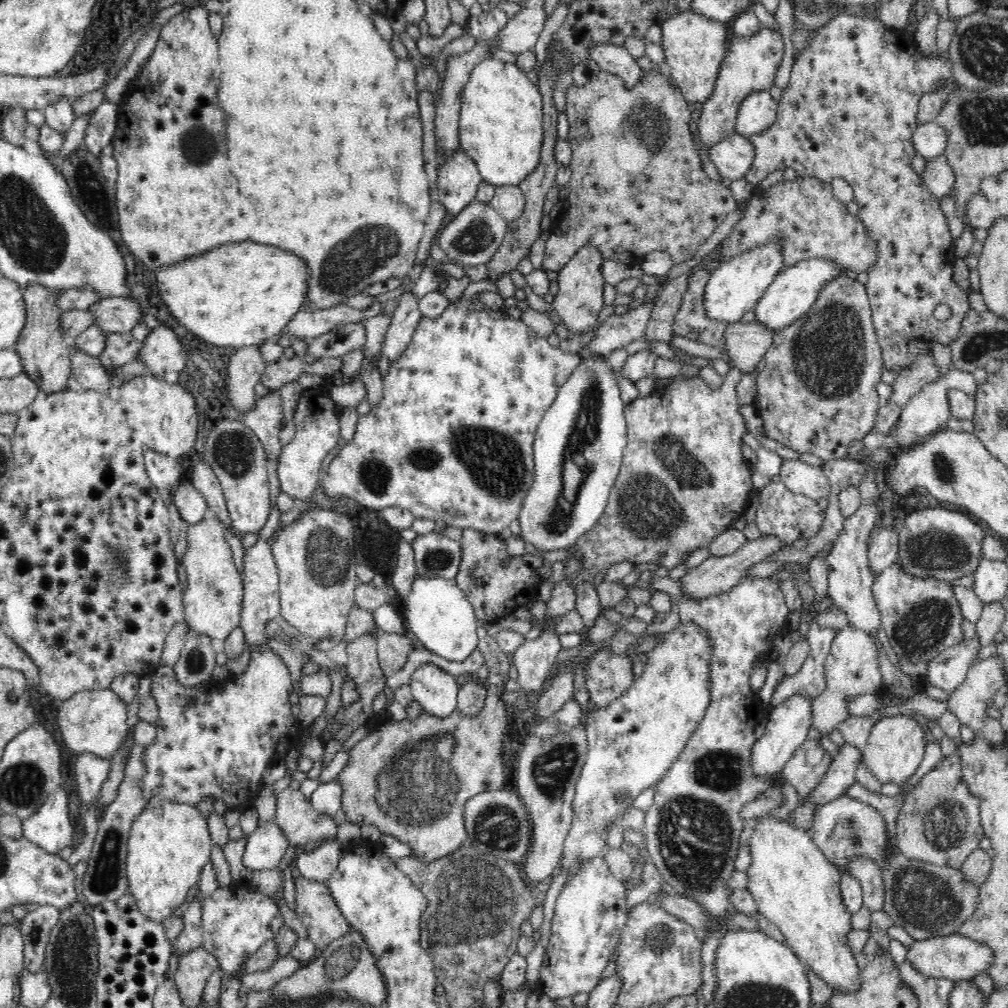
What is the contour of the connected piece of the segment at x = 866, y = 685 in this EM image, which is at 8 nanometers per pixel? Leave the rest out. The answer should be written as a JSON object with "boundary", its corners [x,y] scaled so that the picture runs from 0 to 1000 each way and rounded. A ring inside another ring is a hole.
{"boundary":[[[841,620],[831,624],[824,636],[823,647],[817,657],[819,681],[814,689],[807,692],[804,720],[819,729],[825,728],[837,712],[841,712],[841,692],[855,690],[856,688],[868,689],[875,681],[875,669],[871,658],[869,640],[863,629]]]}

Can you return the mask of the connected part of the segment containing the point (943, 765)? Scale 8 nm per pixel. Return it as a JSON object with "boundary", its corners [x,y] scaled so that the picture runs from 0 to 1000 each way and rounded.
{"boundary":[[[949,745],[935,752],[898,792],[888,830],[892,844],[899,851],[951,863],[959,849],[971,841],[971,834],[976,833],[971,809],[972,792],[959,784],[952,754]]]}

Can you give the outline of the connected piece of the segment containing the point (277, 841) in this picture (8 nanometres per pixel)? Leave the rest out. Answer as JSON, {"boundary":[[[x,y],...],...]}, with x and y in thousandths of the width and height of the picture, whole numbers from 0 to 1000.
{"boundary":[[[271,813],[257,817],[243,831],[241,858],[250,865],[274,861],[286,843],[284,831]]]}

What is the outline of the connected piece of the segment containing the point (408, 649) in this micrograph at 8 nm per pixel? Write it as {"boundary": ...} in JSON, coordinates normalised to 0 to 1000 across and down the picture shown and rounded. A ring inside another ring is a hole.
{"boundary":[[[377,627],[373,635],[373,647],[381,671],[389,671],[401,663],[411,645],[409,639],[403,629]]]}

